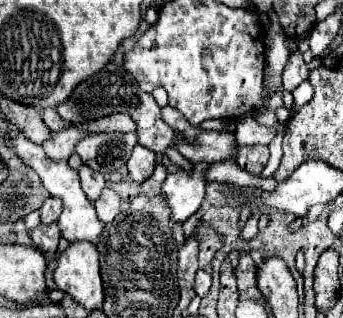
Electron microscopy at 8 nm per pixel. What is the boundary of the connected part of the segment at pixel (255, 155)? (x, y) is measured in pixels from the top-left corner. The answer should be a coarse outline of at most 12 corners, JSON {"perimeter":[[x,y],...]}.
{"perimeter":[[240,146],[236,162],[258,176],[270,158],[268,146]]}

